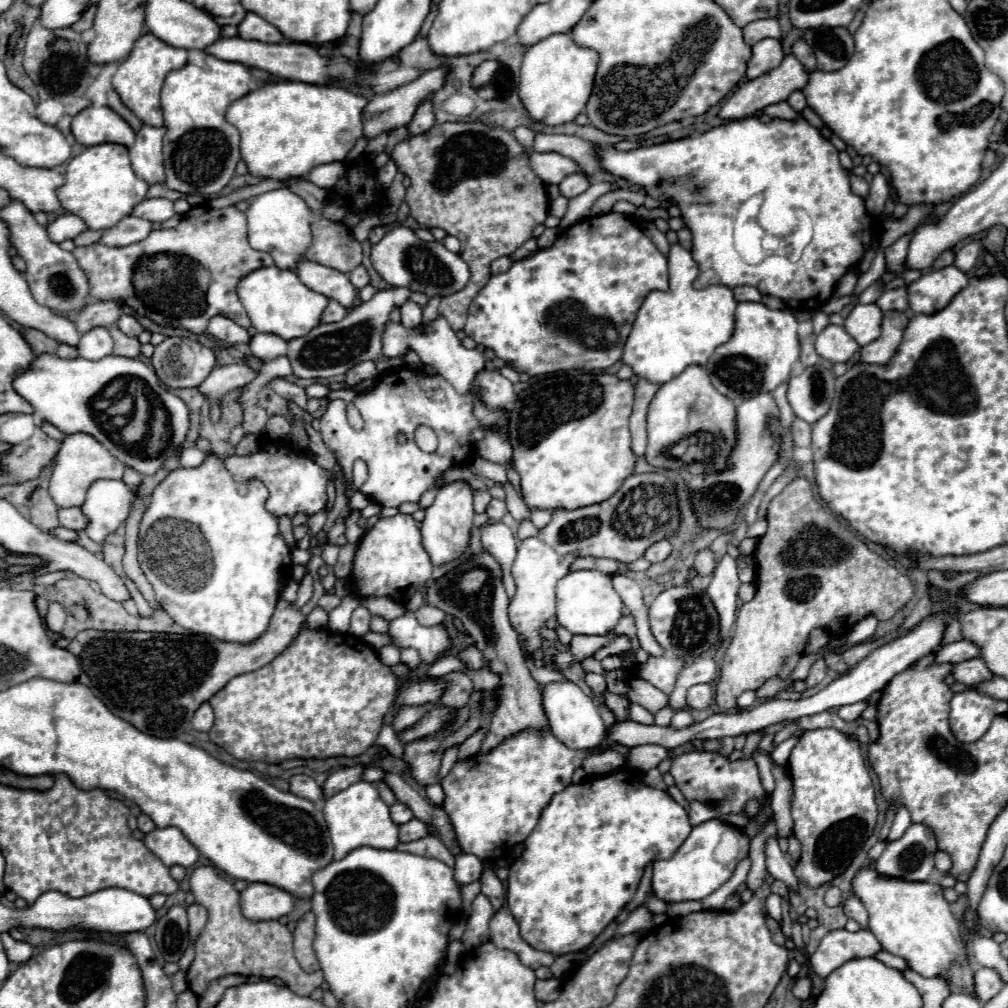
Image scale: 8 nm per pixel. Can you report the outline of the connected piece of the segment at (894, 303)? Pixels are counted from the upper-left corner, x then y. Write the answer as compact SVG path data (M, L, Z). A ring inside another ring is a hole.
M894 288L894 290L884 290L882 296L878 298L878 308L882 312L890 312L890 310L900 310L906 312L908 310L908 300L906 300L906 288Z

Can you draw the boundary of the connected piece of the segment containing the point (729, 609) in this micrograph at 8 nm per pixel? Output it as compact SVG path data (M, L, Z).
M726 554L714 574L712 574L712 582L706 590L706 594L710 596L716 612L718 612L718 618L720 618L720 640L714 648L720 646L720 642L726 638L728 630L732 628L734 620L736 620L736 600L738 600L738 586L740 586L740 580L738 580L738 570L736 570L736 560Z

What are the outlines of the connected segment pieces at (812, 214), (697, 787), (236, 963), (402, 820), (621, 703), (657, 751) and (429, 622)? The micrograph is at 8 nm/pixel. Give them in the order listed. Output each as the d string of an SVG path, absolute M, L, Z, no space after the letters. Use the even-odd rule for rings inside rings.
M750 116L750 118L744 118L744 120L734 120L734 122L726 122L722 126L716 126L696 138L682 138L682 140L674 140L674 142L662 142L662 144L654 144L654 146L646 146L646 148L634 148L634 150L616 150L616 148L596 148L596 156L600 160L600 168L610 172L612 176L616 178L626 178L630 184L636 184L636 186L642 186L648 196L660 200L660 202L672 202L676 204L680 210L682 210L682 218L686 222L686 226L690 228L692 232L692 256L694 260L698 262L700 266L700 274L694 282L694 288L706 288L706 286L712 286L712 284L722 284L722 286L728 286L728 288L736 288L736 286L754 286L758 288L762 294L770 294L770 296L776 296L780 300L784 300L788 304L788 308L792 310L814 310L814 308L820 308L830 296L832 296L832 288L834 284L854 266L862 260L864 252L870 248L870 242L880 234L880 224L876 222L876 218L872 218L866 208L864 208L864 200L860 200L860 196L852 194L850 190L850 178L848 178L848 170L844 170L840 166L840 160L838 160L838 150L820 136L818 128L814 128L812 124L808 124L802 116L798 116L798 120L772 120L772 122L762 122L760 118L756 116ZM750 216L756 216L756 228L760 228L760 232L766 232L770 236L776 236L776 238L786 238L790 234L796 232L796 228L812 228L812 240L810 244L806 246L802 258L798 262L790 262L788 258L782 258L782 256L770 256L766 258L762 264L758 266L750 266L746 264L742 258L740 258L740 252L736 252L736 244L734 244L734 228L736 228L736 220L740 220L740 224L746 224L746 218L750 220Z
M686 752L672 762L670 774L674 776L676 786L682 790L688 802L700 800L702 804L722 812L722 814L744 814L744 804L752 798L764 800L766 792L762 790L758 768L754 760L734 760L730 762L726 756L716 752Z
M198 866L190 876L190 892L194 894L196 904L202 904L208 910L208 922L204 932L196 942L196 958L186 972L188 988L202 996L210 982L228 976L256 976L256 978L280 978L290 990L300 996L310 996L316 990L324 976L322 972L304 972L292 952L292 932L278 920L254 922L242 916L240 912L240 892L232 886L230 880L222 878L214 866Z
M396 802L394 806L390 806L390 816L392 816L392 820L394 820L398 826L400 826L400 824L406 824L408 820L414 818L412 810L410 810L406 804L400 804L400 802Z
M606 690L604 694L604 704L608 706L608 710L614 714L616 722L624 722L624 720L630 720L630 714L628 714L628 708L630 708L630 700L622 694L614 694L610 690Z
M656 744L634 746L628 756L628 766L642 770L642 772L648 772L648 770L656 768L666 756L668 756L668 750L664 746L656 746Z
M424 604L424 606L416 612L416 618L420 620L422 626L436 626L436 624L440 624L440 622L446 618L446 614L444 614L440 608L436 608L436 606Z

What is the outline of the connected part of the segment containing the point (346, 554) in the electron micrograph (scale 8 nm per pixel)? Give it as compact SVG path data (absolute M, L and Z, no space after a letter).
M346 544L340 548L340 578L348 578L354 554L356 554L356 544Z

